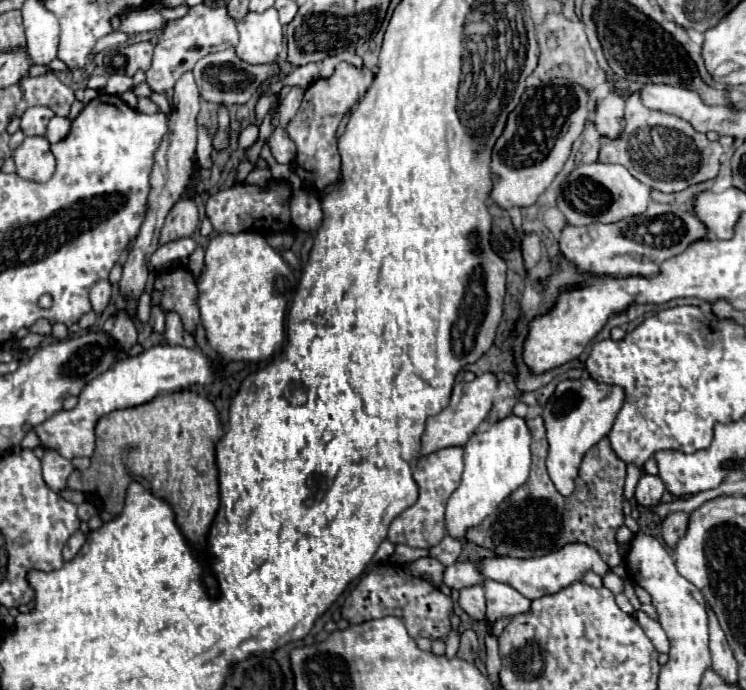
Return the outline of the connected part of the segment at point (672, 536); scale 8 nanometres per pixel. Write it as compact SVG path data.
M672 512L662 520L662 538L664 542L674 548L674 544L684 536L688 526L688 514L686 512Z

